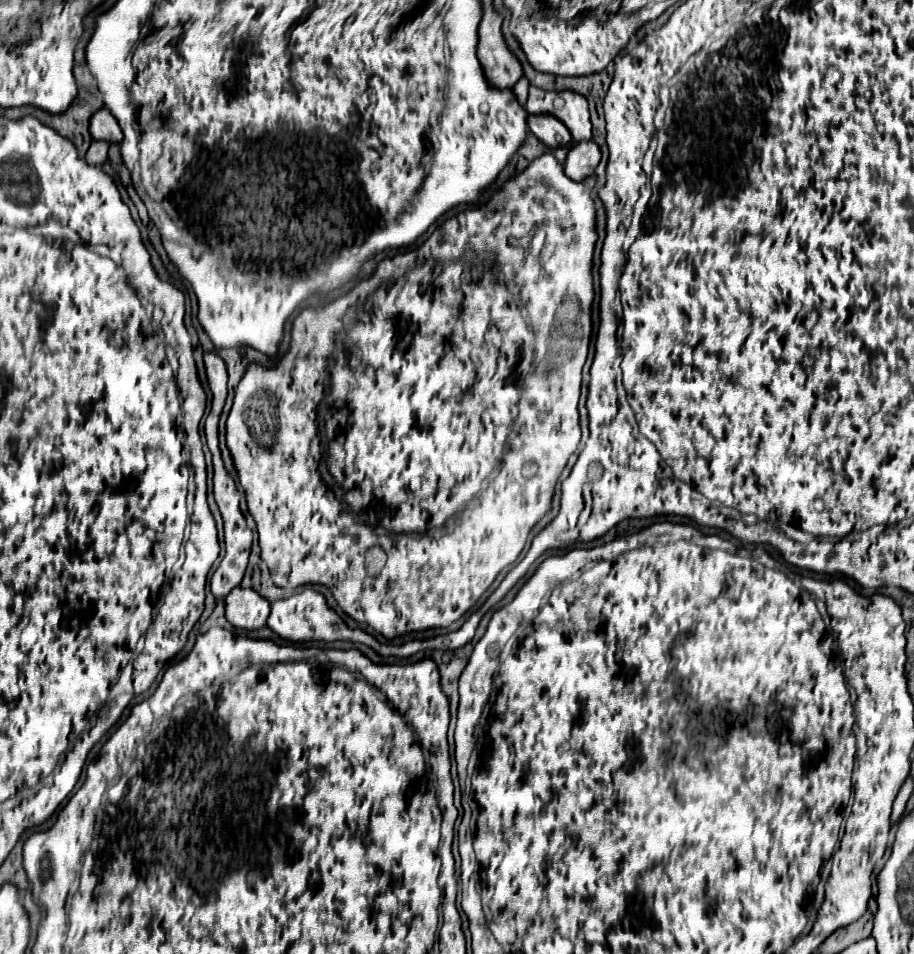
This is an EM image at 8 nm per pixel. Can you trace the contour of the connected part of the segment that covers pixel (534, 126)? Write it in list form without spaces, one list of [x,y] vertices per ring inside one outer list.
[[[530,114],[528,128],[540,142],[544,142],[550,148],[568,146],[572,140],[568,128],[552,114]]]

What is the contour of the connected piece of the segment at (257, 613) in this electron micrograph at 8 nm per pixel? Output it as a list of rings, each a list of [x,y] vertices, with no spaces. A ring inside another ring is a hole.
[[[234,588],[226,598],[226,618],[234,628],[260,630],[270,616],[270,602],[252,588]]]

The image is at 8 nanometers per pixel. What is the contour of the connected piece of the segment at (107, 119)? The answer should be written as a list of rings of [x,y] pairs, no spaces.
[[[100,108],[98,112],[92,114],[90,134],[94,140],[104,140],[104,142],[114,142],[114,144],[122,142],[122,130],[116,118],[106,108]]]

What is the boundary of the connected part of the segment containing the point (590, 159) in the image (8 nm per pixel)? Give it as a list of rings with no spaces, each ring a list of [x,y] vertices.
[[[590,140],[590,142],[576,142],[564,160],[564,174],[570,180],[582,182],[584,178],[594,174],[594,168],[600,162],[600,150],[598,146]]]

